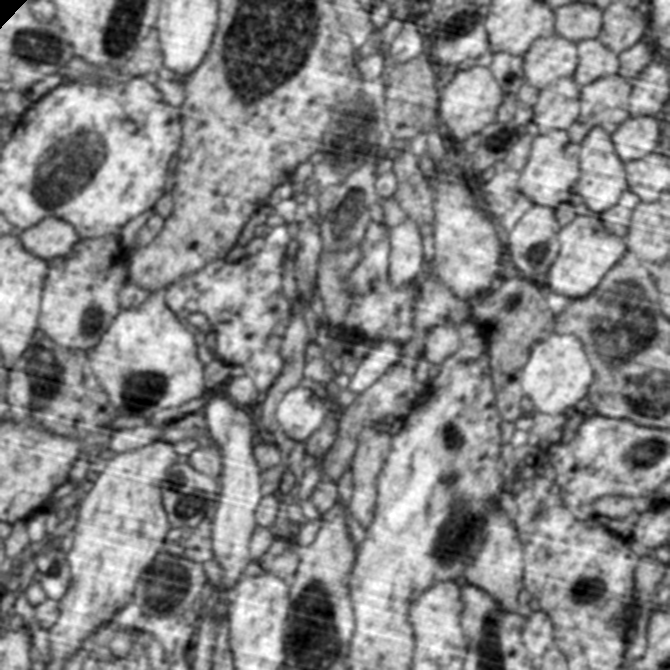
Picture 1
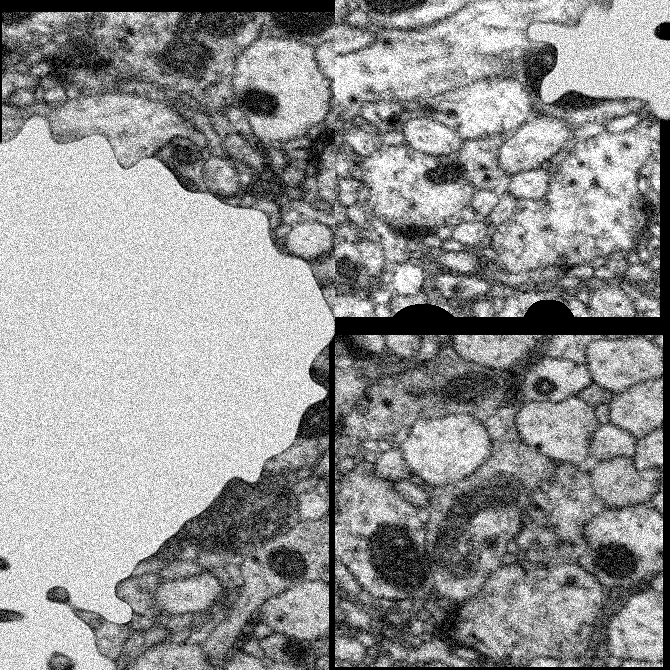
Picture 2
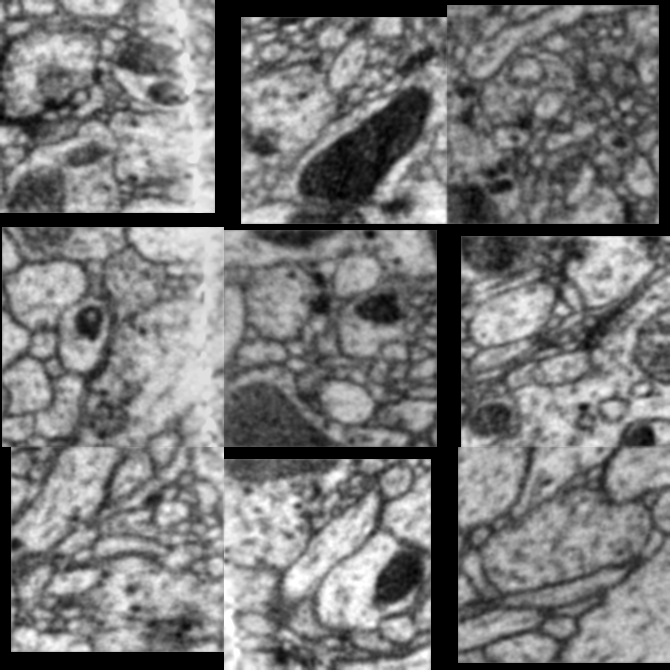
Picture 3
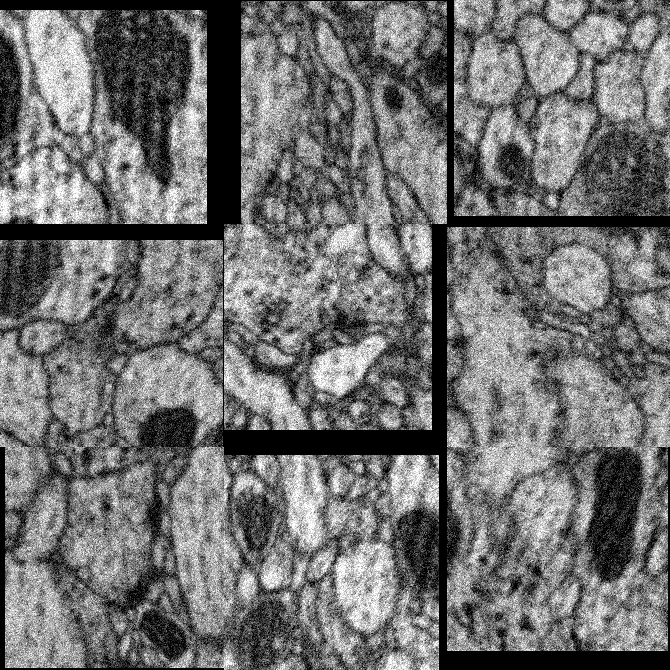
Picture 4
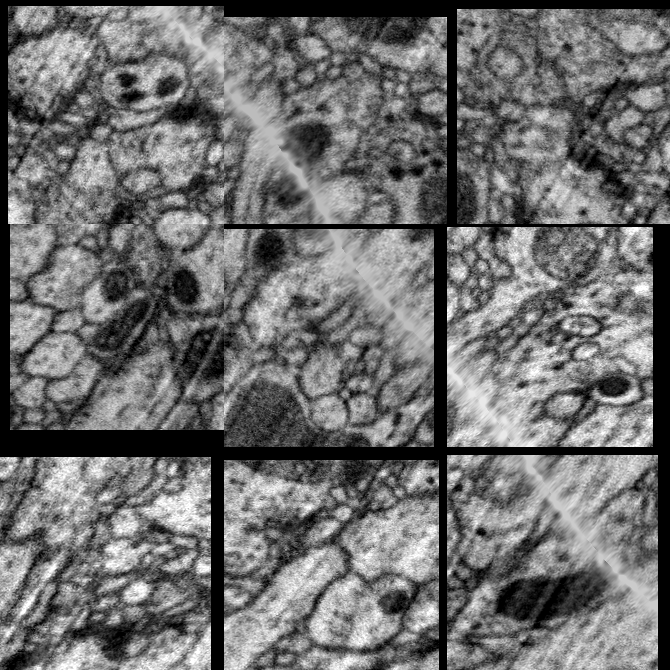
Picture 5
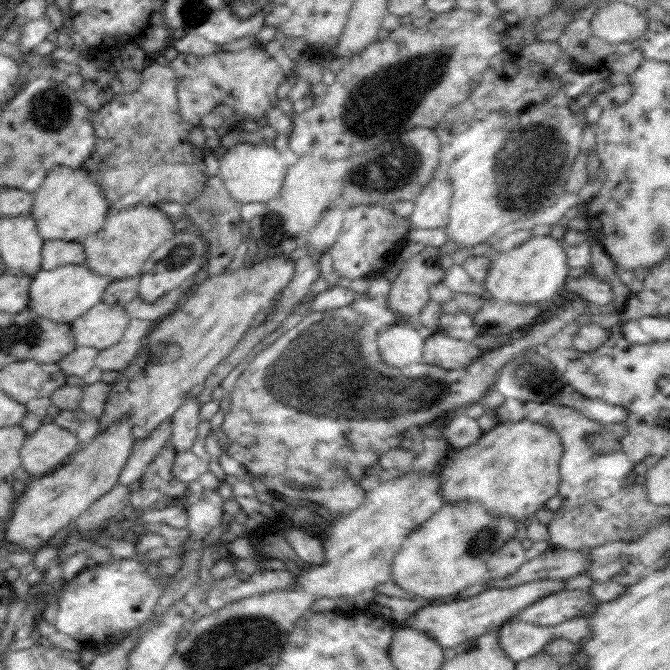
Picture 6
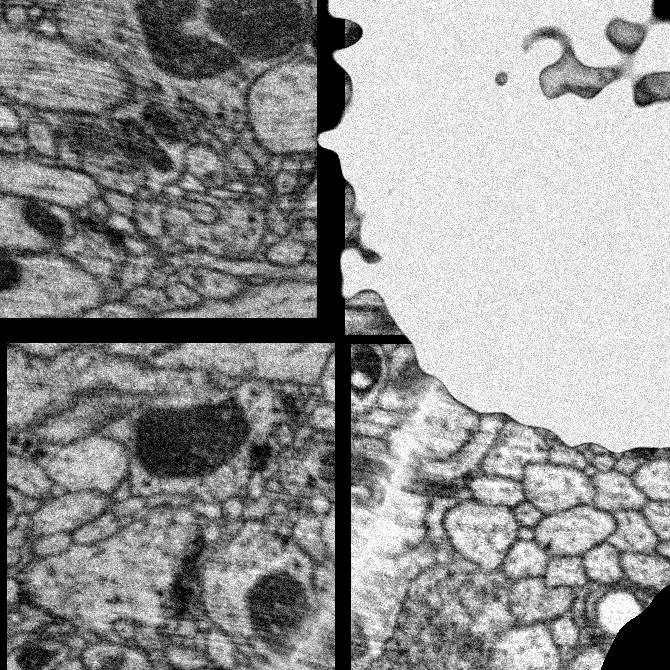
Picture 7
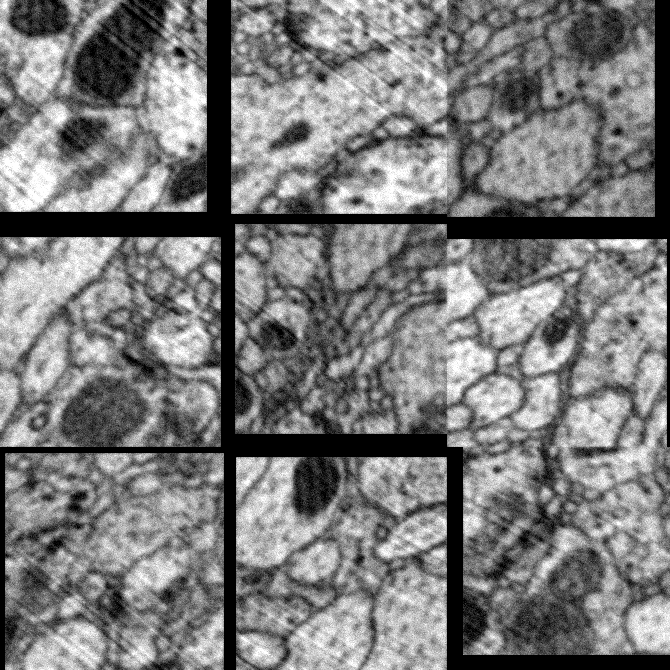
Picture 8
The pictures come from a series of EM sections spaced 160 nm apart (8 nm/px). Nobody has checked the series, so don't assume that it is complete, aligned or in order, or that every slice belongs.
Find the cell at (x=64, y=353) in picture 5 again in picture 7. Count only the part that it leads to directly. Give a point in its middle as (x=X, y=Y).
(x=551, y=488)

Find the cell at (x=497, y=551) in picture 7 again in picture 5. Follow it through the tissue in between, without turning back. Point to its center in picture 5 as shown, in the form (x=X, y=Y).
(x=59, y=286)

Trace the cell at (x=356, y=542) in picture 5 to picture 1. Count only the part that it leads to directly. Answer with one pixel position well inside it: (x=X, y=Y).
(x=119, y=533)

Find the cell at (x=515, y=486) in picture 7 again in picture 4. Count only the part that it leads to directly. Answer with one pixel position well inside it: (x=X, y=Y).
(x=505, y=153)

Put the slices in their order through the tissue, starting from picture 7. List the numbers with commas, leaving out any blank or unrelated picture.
7, 2, 1, 4, 8, 3, 6, 5

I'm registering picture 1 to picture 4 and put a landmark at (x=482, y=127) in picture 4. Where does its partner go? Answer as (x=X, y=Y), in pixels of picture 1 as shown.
(x=522, y=218)

